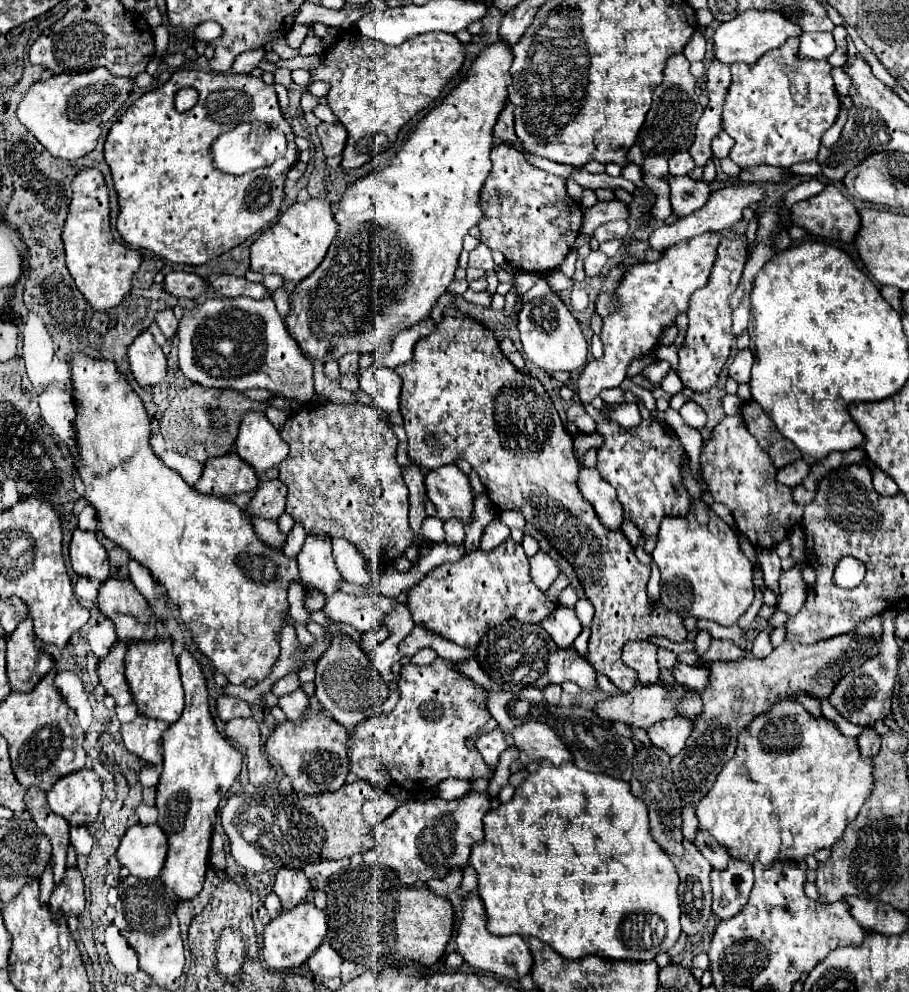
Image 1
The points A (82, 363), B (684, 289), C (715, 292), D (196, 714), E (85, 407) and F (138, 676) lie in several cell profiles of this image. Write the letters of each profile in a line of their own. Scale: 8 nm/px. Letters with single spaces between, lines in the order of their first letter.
A E
B
C
D
F

